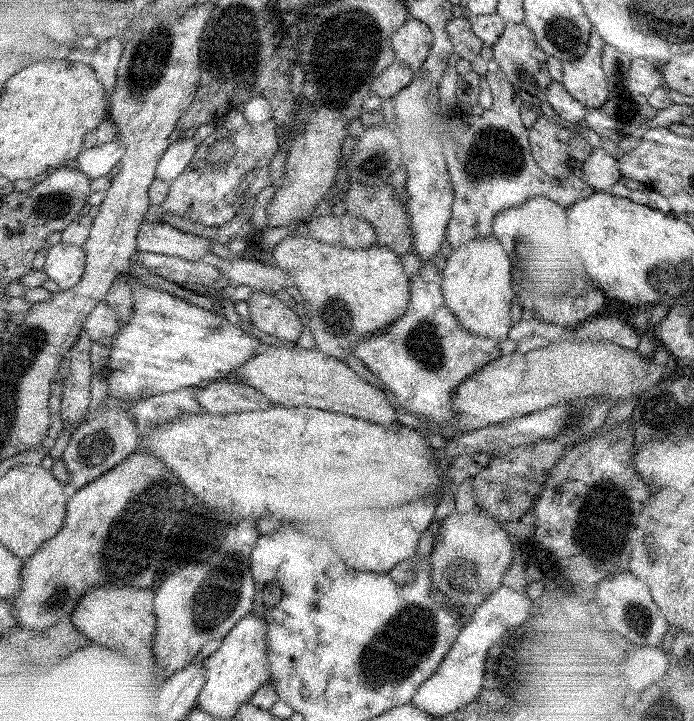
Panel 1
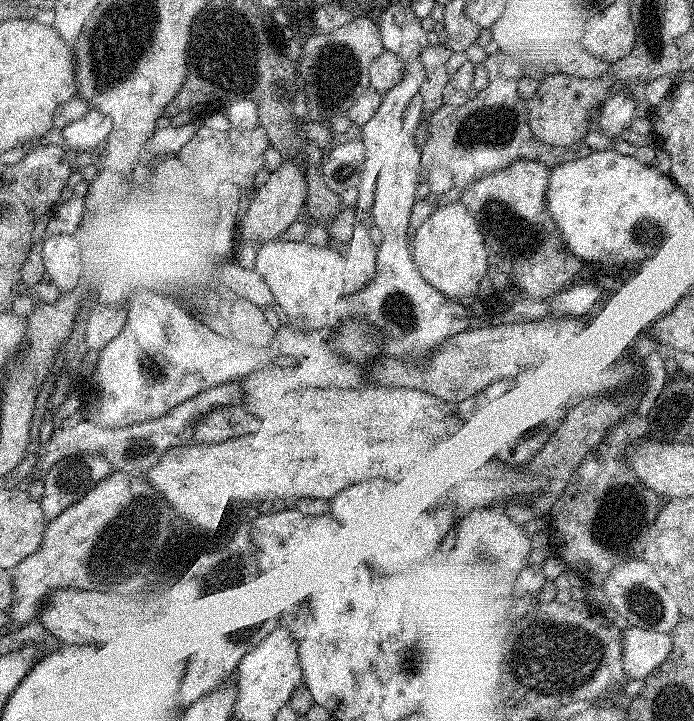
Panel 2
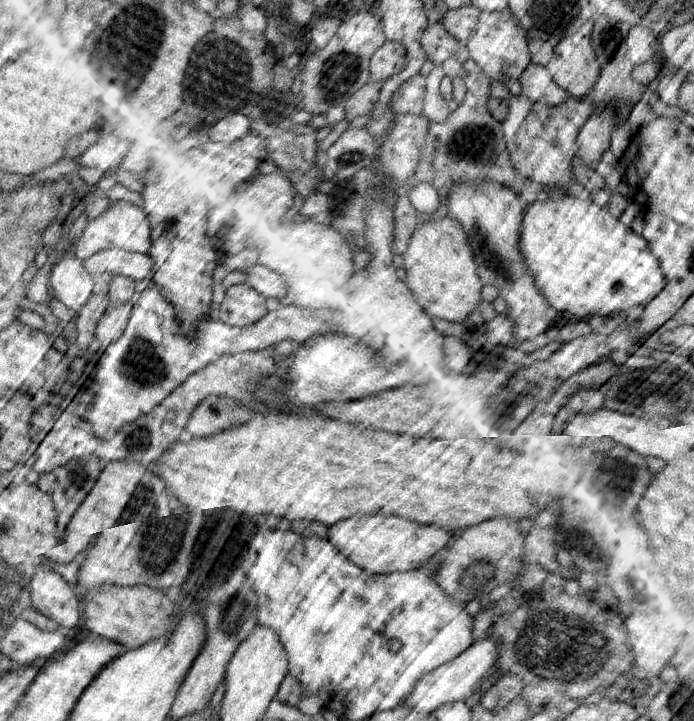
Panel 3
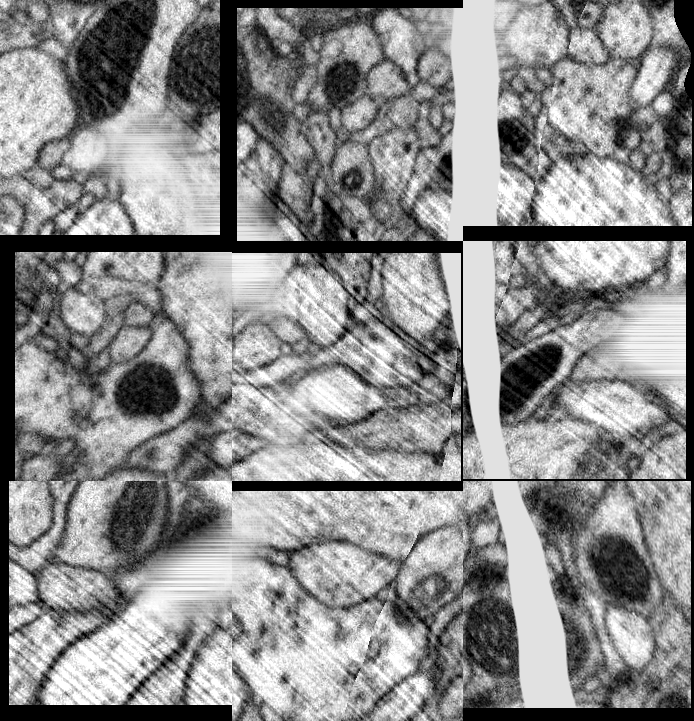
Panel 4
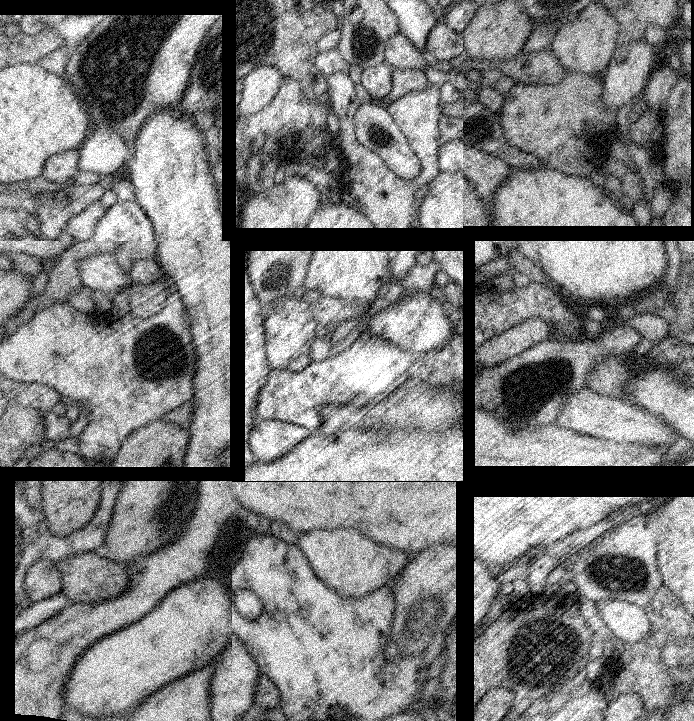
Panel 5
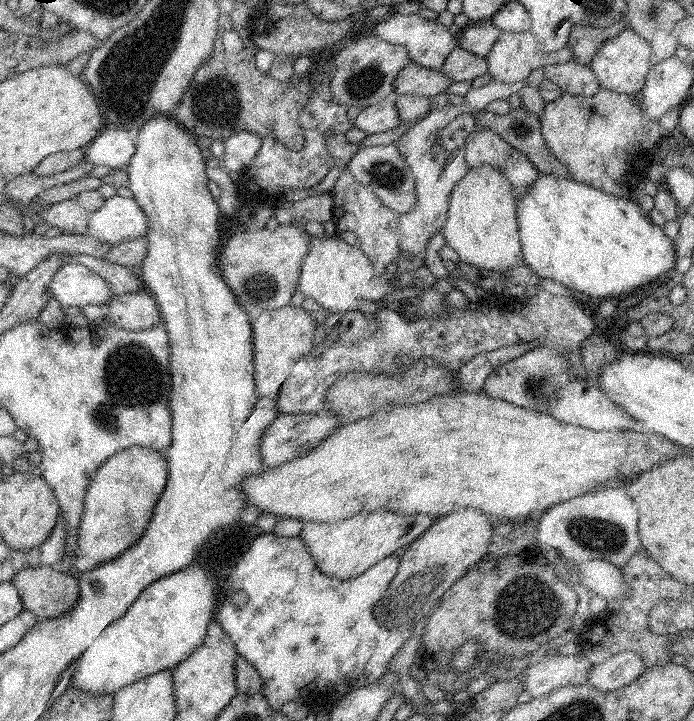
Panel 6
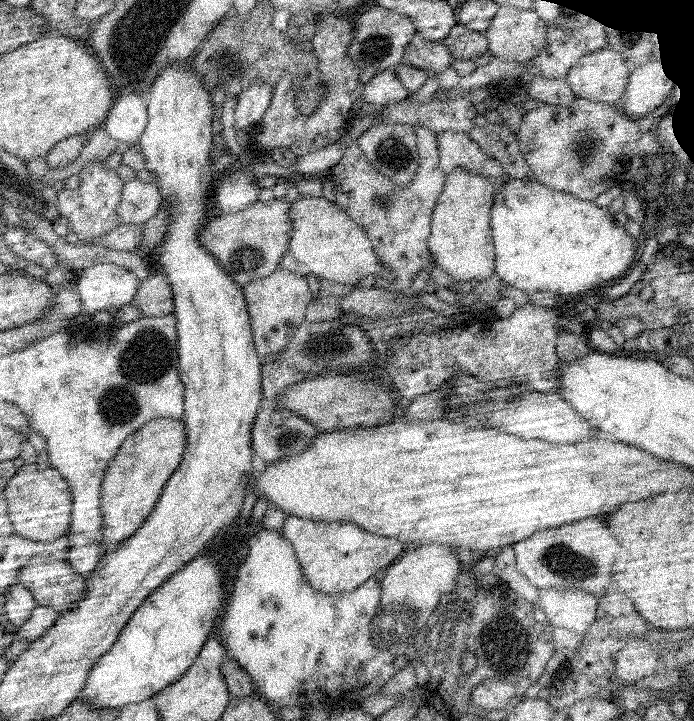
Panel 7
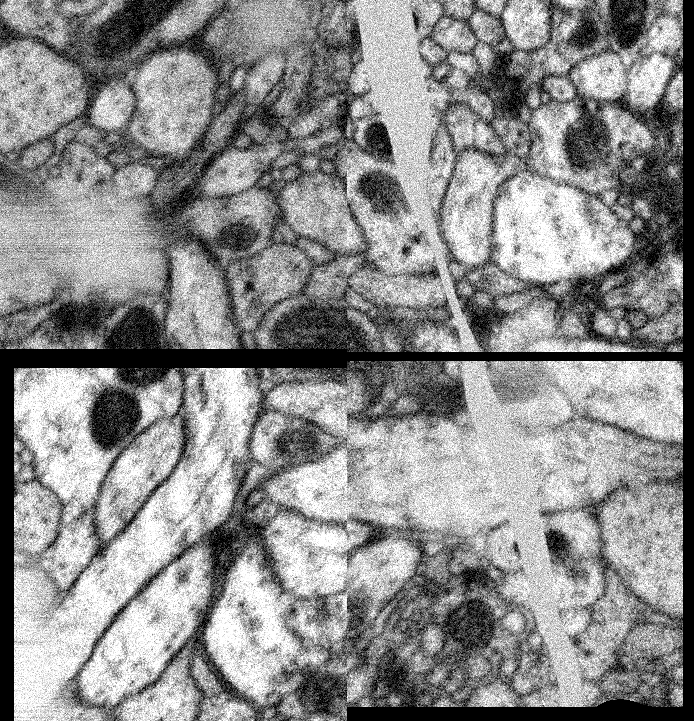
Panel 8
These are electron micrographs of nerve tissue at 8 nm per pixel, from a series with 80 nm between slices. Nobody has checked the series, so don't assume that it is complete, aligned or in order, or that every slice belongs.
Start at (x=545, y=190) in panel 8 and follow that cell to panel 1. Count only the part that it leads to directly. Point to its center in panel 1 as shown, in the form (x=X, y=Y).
(x=639, y=253)

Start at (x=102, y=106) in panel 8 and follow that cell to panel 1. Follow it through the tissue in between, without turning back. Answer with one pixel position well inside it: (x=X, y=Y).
(x=97, y=161)

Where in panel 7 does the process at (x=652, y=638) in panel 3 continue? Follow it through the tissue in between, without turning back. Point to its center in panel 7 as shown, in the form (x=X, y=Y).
(x=572, y=610)

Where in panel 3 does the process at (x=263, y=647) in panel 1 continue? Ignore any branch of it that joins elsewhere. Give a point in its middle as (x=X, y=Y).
(x=253, y=676)

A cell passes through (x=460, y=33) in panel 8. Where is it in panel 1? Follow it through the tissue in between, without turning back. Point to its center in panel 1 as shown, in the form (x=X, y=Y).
(x=411, y=44)

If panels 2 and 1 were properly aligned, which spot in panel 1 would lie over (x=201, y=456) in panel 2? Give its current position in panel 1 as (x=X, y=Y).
(x=222, y=430)

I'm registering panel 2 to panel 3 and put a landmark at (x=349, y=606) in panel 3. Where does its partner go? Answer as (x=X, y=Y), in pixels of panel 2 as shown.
(x=354, y=616)

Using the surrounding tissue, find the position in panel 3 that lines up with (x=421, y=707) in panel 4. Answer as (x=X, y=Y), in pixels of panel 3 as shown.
(x=451, y=699)

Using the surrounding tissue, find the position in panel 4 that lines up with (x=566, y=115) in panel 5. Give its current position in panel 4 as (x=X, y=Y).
(x=601, y=97)

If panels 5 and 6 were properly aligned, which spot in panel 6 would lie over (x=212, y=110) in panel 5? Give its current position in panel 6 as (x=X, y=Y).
(x=204, y=140)

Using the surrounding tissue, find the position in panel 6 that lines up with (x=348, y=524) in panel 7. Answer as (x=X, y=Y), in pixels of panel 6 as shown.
(x=369, y=513)

